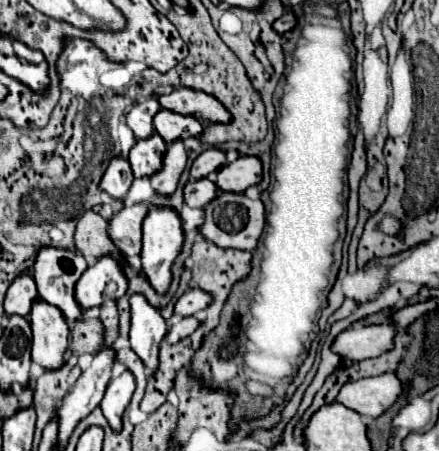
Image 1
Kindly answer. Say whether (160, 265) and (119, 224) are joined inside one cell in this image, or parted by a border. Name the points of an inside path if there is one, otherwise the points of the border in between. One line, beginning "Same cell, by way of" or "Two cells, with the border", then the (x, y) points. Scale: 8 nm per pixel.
Two cells, with the border (139, 255), (141, 253), (142, 223), (144, 217), (146, 217), (146, 215), (148, 214), (149, 208)

